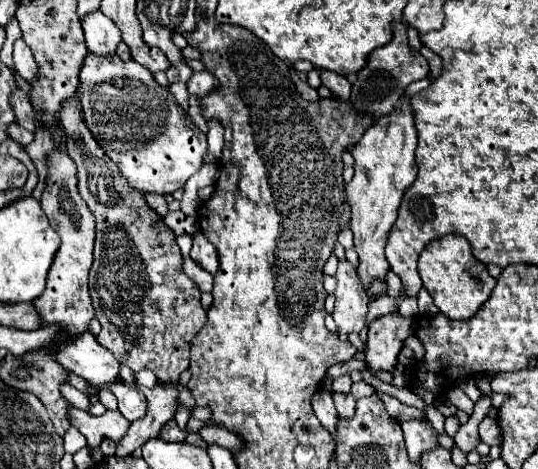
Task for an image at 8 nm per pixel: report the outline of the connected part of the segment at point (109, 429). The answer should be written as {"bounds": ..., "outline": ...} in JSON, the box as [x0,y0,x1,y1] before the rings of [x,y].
{"bounds":[68,407,130,449],"outline":[[[70,407],[68,419],[86,437],[90,449],[98,447],[102,439],[120,441],[126,435],[126,429],[130,427],[130,423],[120,415],[120,411],[106,411],[104,415],[94,417],[82,409]]]}

